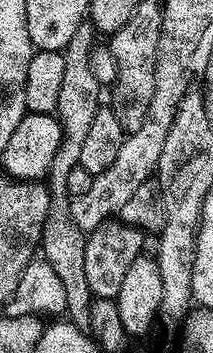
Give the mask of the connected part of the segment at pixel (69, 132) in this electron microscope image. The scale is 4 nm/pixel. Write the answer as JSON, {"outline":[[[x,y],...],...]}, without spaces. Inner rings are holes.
{"outline":[[[83,23],[77,27],[77,31],[74,32],[68,45],[61,50],[65,59],[65,72],[63,82],[61,82],[61,91],[57,95],[57,107],[54,111],[54,116],[58,117],[61,127],[61,145],[57,147],[57,155],[53,155],[53,167],[49,167],[45,178],[49,191],[49,215],[45,219],[41,242],[42,260],[47,261],[49,267],[53,267],[53,272],[61,278],[67,304],[66,316],[72,325],[84,331],[89,330],[89,307],[93,300],[89,291],[89,283],[85,279],[87,233],[81,227],[77,227],[71,214],[72,195],[67,188],[69,187],[69,175],[73,172],[73,167],[79,165],[85,139],[93,119],[101,107],[101,101],[99,101],[101,87],[89,67],[89,51],[96,43],[95,26]]]}

